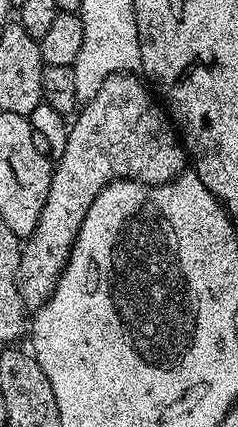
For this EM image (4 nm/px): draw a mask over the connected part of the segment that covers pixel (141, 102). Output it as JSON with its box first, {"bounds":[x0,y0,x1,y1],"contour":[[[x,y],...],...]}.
{"bounds":[18,74,186,309],"contour":[[[136,74],[109,76],[108,81],[96,92],[96,97],[87,101],[71,121],[66,150],[55,161],[50,190],[42,206],[42,214],[38,218],[36,229],[23,241],[20,249],[18,283],[25,309],[40,308],[52,297],[52,292],[64,273],[64,267],[68,265],[68,255],[72,253],[72,244],[76,241],[78,230],[86,218],[86,210],[90,210],[94,198],[106,185],[114,180],[140,180],[143,184],[165,184],[180,175],[185,168],[186,153],[181,137],[171,119],[166,118],[161,105],[154,99],[149,85]]]}

